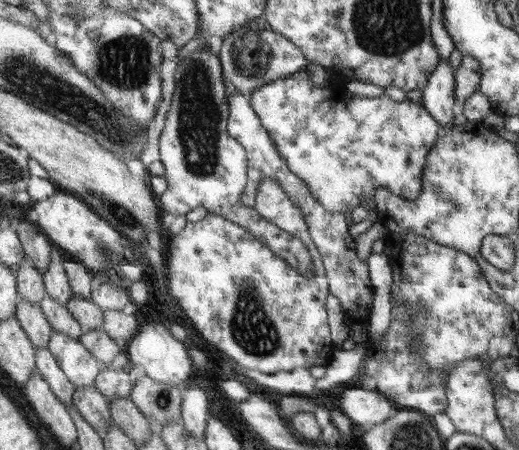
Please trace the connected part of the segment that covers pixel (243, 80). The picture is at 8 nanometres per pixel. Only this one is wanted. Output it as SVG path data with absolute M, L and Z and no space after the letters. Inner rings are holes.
M240 29L231 31L231 34L223 40L223 47L219 51L218 59L227 84L235 91L243 93L243 95L250 95L255 89L259 89L261 85L273 80L283 79L305 69L305 66L309 66L310 62L299 51L297 45L291 43L289 39L285 39L283 35L279 35L276 31L251 29L243 37L241 37L241 34Z

